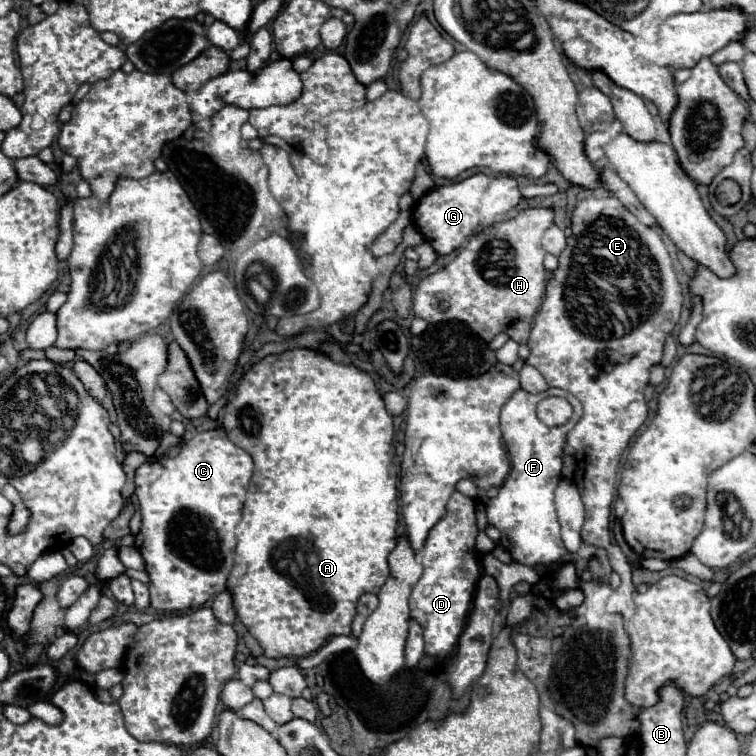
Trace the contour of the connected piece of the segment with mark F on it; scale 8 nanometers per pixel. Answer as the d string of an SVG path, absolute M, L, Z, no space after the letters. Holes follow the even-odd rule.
M548 388L540 394L530 394L524 390L518 390L512 394L512 398L502 406L500 412L500 430L512 460L512 470L506 478L506 482L500 486L498 496L490 498L486 502L488 512L488 524L500 530L500 546L504 546L510 556L528 566L536 564L552 564L562 560L568 550L564 548L560 540L560 524L554 508L554 490L560 482L560 470L562 470L562 450L566 434L572 430L572 426L582 416L582 404L578 398L574 398L570 392L560 388ZM548 396L566 396L568 402L574 408L572 420L562 426L546 426L536 416L536 404Z

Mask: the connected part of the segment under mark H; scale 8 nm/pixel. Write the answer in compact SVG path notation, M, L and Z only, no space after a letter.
M528 208L522 210L518 216L484 228L482 232L474 234L470 242L456 254L456 258L438 270L436 274L426 276L414 294L414 314L428 324L444 322L444 320L458 320L470 326L484 342L490 342L496 334L506 332L518 344L526 344L532 328L534 314L542 304L544 290L546 290L546 270L544 270L544 256L546 250L542 248L544 232L554 224L554 210L552 208Z

